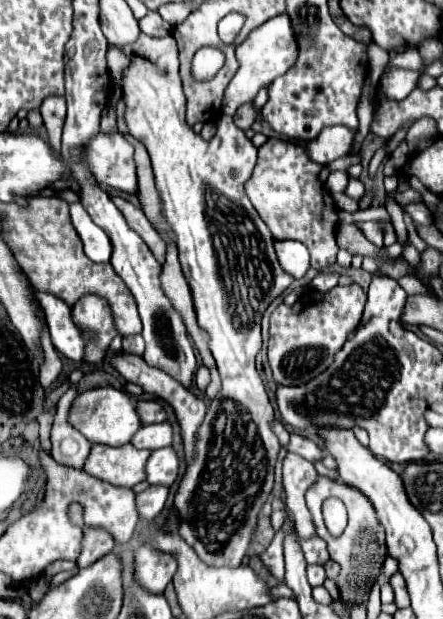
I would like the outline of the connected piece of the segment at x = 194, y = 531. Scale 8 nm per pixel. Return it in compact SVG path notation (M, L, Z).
M140 33L136 43L126 45L120 51L130 59L130 65L122 73L122 99L126 105L124 123L130 135L144 143L152 159L156 187L162 197L162 213L176 233L182 273L194 295L198 323L210 333L210 351L222 377L222 391L212 399L198 431L196 461L188 467L176 493L174 507L180 515L178 529L184 529L182 537L194 547L204 563L238 567L246 557L258 511L274 487L274 463L280 451L280 441L270 429L274 409L254 365L256 353L262 347L260 319L268 303L280 297L294 279L280 267L272 245L274 239L244 191L244 183L256 165L256 147L252 141L234 125L230 115L220 117L218 133L210 141L204 141L186 125L186 97L178 75L178 47L174 37L168 35L156 39Z

